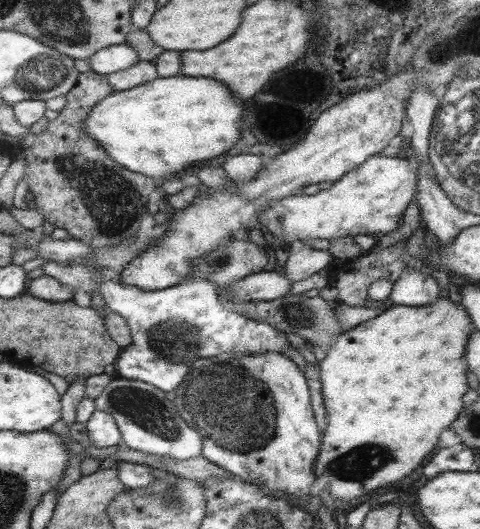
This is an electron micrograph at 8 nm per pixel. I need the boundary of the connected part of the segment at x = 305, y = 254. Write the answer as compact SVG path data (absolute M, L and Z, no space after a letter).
M306 245L297 253L290 254L280 271L292 283L306 279L309 275L327 267L332 257L327 251L317 251Z

